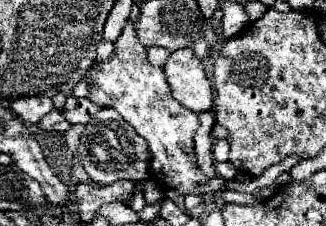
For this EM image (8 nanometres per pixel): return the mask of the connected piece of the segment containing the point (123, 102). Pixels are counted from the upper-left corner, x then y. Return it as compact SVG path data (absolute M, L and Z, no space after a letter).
M130 22L124 26L122 36L114 42L112 56L102 62L96 62L86 76L94 82L88 98L100 106L116 108L120 116L142 138L146 138L150 154L152 154L150 168L158 184L172 186L180 190L182 194L196 192L202 196L208 192L218 192L222 188L222 178L208 180L196 168L192 136L200 124L198 116L170 96L170 88L168 88L164 72L148 64L146 48L138 42L136 30L132 28Z

